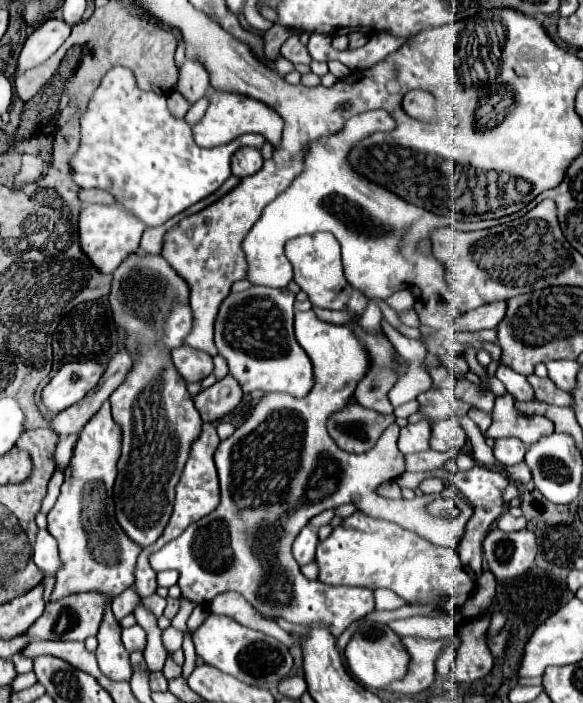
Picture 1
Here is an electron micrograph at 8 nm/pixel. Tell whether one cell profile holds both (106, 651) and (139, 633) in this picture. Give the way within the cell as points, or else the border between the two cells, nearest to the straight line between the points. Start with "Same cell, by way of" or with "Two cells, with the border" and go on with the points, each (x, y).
Two cells, with the border (122, 627), (121, 640), (123, 641), (123, 646), (125, 646), (125, 648), (130, 653)

